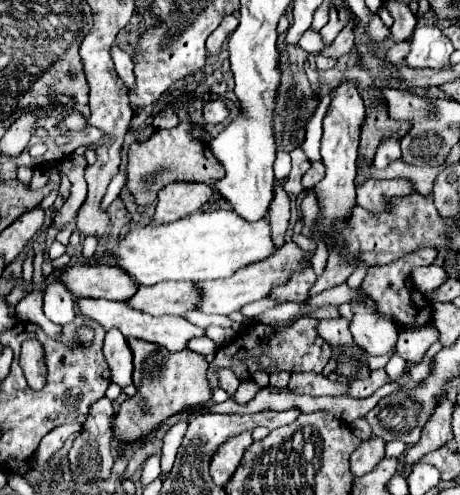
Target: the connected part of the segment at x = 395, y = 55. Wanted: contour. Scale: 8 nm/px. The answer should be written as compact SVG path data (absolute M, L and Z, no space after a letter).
M396 42L396 44L388 50L386 60L388 60L390 64L400 64L408 54L410 54L410 42Z

